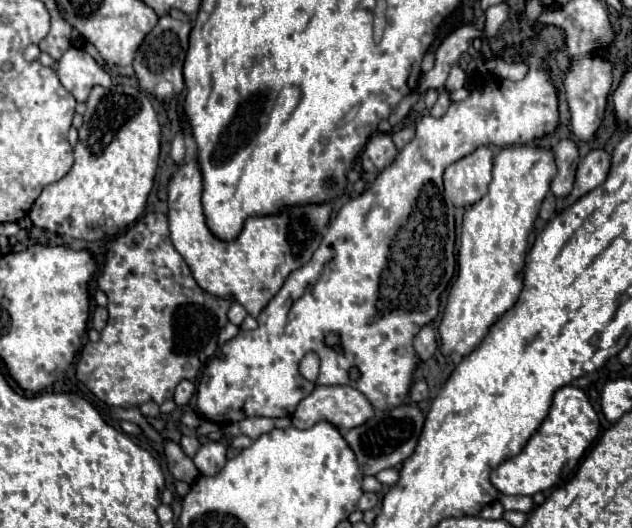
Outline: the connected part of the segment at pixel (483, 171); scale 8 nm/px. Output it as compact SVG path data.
M479 147L471 155L455 161L445 169L445 195L455 207L469 207L477 203L491 181L493 153L487 147Z

